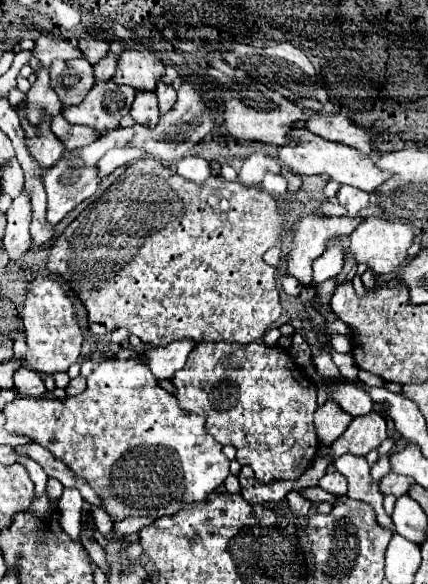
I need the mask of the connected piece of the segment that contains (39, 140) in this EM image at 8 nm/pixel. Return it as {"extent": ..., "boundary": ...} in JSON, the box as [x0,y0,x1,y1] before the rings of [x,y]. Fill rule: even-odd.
{"extent":[16,101,64,169],"boundary":[[[22,101],[16,111],[18,111],[18,117],[20,117],[20,123],[22,123],[22,129],[26,133],[26,139],[24,139],[24,145],[28,147],[30,155],[38,161],[38,165],[42,169],[48,169],[48,167],[54,167],[54,163],[62,157],[62,151],[64,151],[64,145],[62,141],[50,131],[50,121],[52,117],[46,115],[42,117],[42,123],[38,127],[34,127],[26,113],[24,113],[24,107],[26,107],[26,101]]]}

